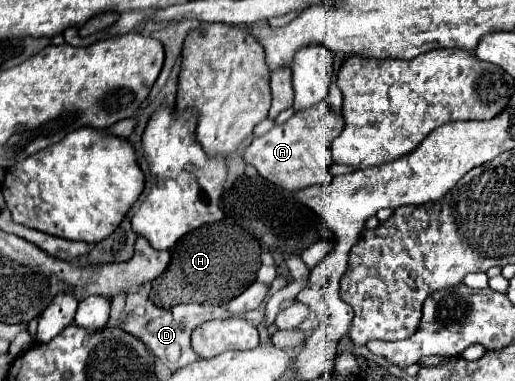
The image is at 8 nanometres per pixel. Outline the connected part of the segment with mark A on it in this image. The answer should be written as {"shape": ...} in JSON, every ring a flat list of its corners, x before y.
{"shape":[[322,101,322,105,306,109,306,113,294,113,284,125,274,125,266,135,254,137,250,147,244,151,244,161,254,165,264,179,292,193,312,185,326,185,332,179,332,175,314,163,310,141,322,139,326,143,332,143,332,139,340,131,342,131,342,117,332,115,330,103]]}

